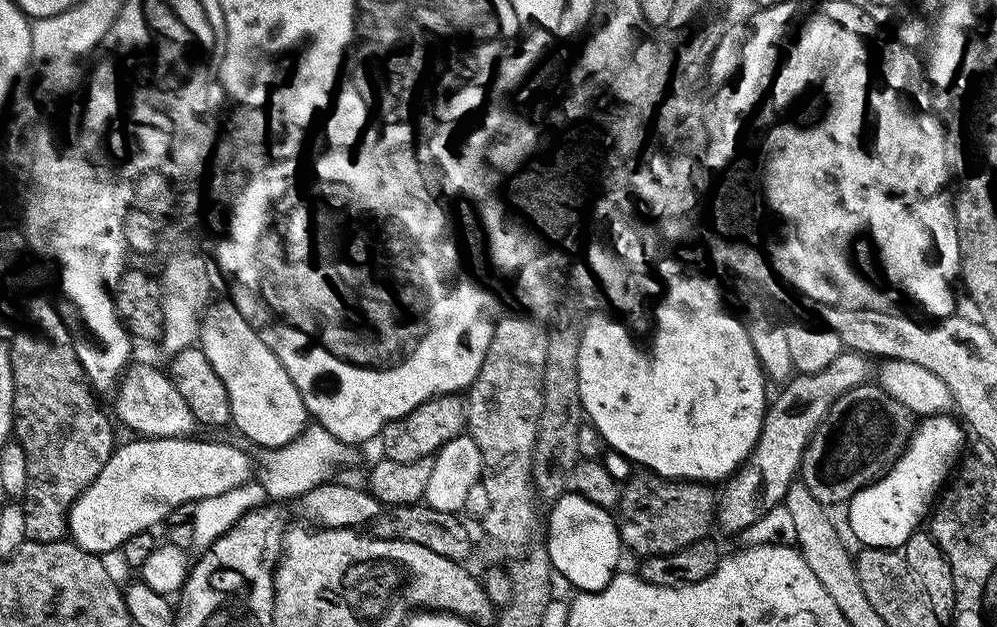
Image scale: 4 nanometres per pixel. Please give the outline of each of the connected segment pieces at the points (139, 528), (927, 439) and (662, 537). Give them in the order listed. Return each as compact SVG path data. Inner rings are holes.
M175 436L174 438L158 438L153 440L151 438L132 438L129 444L124 444L113 451L112 457L106 462L106 466L102 466L102 470L98 474L98 478L94 478L92 485L88 487L85 492L72 504L71 510L68 512L68 531L67 535L70 537L73 544L86 552L94 552L97 554L105 554L104 552L114 553L120 550L128 538L132 538L139 532L147 532L155 529L155 524L167 521L169 514L178 506L183 504L195 504L198 500L205 500L206 498L214 498L226 494L226 490L234 490L241 488L243 484L249 483L253 479L252 476L252 460L250 457L242 454L238 449L218 444L212 440L196 440L197 438L189 438L186 436Z
M948 414L923 417L909 438L904 453L888 471L847 501L848 528L861 540L859 543L863 547L903 549L907 540L921 527L920 519L929 515L930 505L941 495L965 451L965 429L959 419L951 420L950 417Z
M632 474L630 477L623 481L620 490L620 502L618 505L618 525L620 531L620 541L623 547L629 552L632 551L634 555L640 556L639 558L647 558L649 556L665 556L666 554L674 554L678 550L682 550L686 546L690 546L694 542L705 539L709 535L708 532L711 528L714 528L714 517L718 507L717 493L712 493L707 483L697 482L695 480L665 480L664 477L655 474L644 474L644 477L638 476L638 474Z

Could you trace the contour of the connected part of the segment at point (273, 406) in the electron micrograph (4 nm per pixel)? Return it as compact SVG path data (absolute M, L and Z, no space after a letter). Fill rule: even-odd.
M213 303L204 313L200 324L198 347L206 354L214 374L222 378L226 394L230 398L231 423L248 440L253 440L261 450L271 450L286 446L298 438L309 426L310 417L298 394L298 386L286 374L282 362L262 342L262 338L246 322L246 318L236 308L235 303Z

